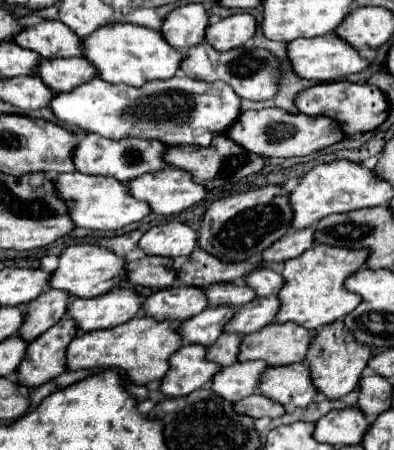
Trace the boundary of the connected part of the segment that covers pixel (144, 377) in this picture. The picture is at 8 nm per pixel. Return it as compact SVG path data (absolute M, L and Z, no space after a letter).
M144 314L132 318L130 322L106 330L92 330L76 336L68 346L66 362L68 370L78 368L116 368L124 370L128 378L136 384L148 384L152 380L162 380L168 372L168 356L180 350L184 338L178 332L178 324L170 320L156 320Z

